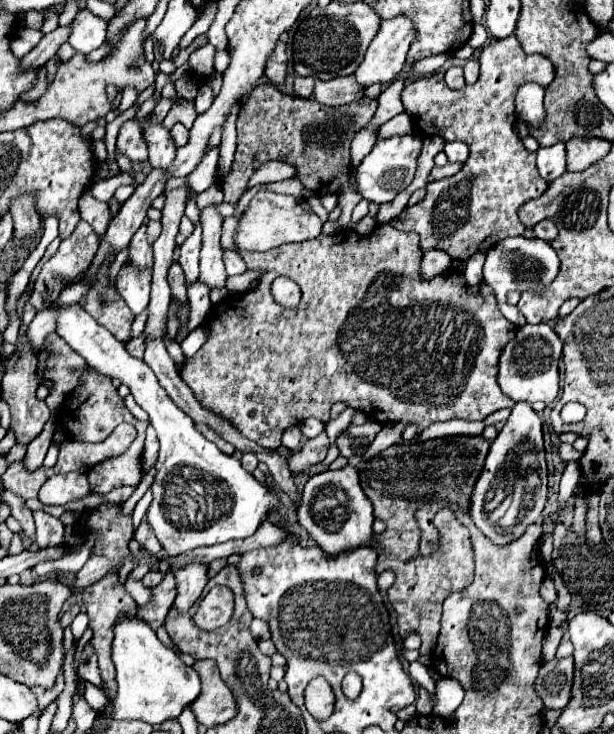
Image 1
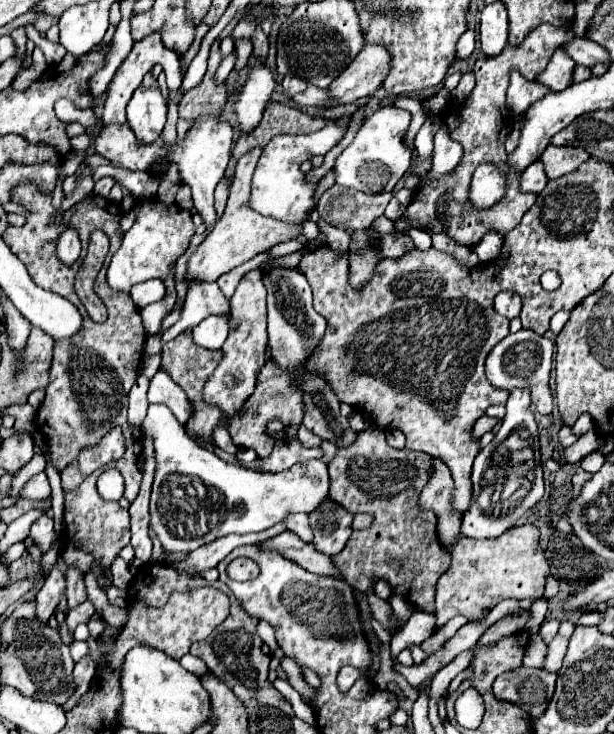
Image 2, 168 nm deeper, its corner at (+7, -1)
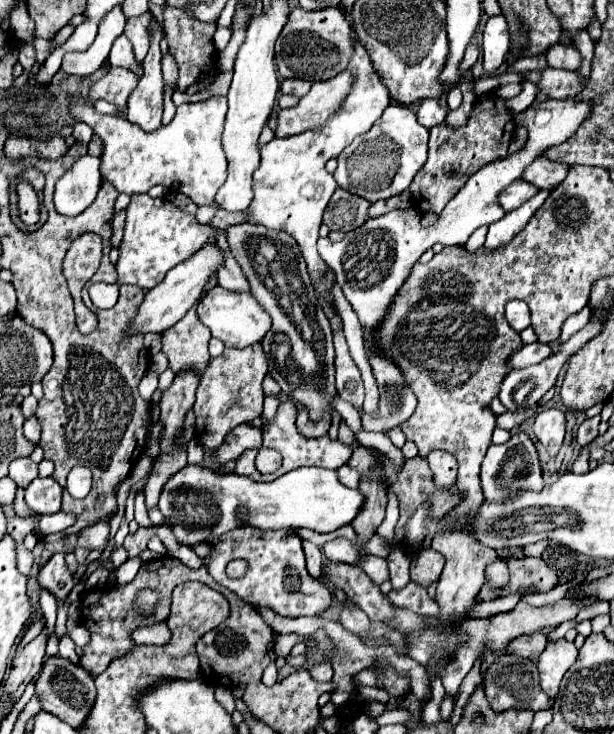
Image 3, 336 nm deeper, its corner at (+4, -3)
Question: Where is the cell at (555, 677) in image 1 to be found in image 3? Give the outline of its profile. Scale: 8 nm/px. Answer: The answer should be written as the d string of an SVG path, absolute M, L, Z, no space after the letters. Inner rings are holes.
M503 652L489 664L489 668L483 672L483 690L495 712L503 712L509 708L529 708L537 712L537 710L547 710L553 704L553 700L539 686L539 672L535 662L521 658L517 654ZM517 704L525 704L525 706L517 706Z

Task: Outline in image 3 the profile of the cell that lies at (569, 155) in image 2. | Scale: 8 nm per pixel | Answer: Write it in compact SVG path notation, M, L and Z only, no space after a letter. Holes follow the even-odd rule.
M539 156L525 168L523 178L519 178L519 180L527 180L529 184L535 184L539 190L543 190L543 188L551 190L567 176L567 170L569 170L567 164L551 162L551 160L545 160L543 156Z

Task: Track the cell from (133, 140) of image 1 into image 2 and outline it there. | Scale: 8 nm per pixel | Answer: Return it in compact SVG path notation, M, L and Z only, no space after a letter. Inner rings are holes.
M152 34L148 38L142 38L140 42L134 42L132 52L126 56L126 60L122 62L122 66L118 68L118 72L114 74L110 86L108 86L108 98L106 98L106 106L104 106L104 114L102 114L102 122L126 122L126 104L128 98L132 98L134 90L140 86L142 78L146 72L150 72L150 68L154 64L162 64L166 78L168 78L168 88L170 90L178 90L178 86L182 84L182 70L180 70L180 62L178 62L178 54L168 50L162 42L160 42L160 34Z

